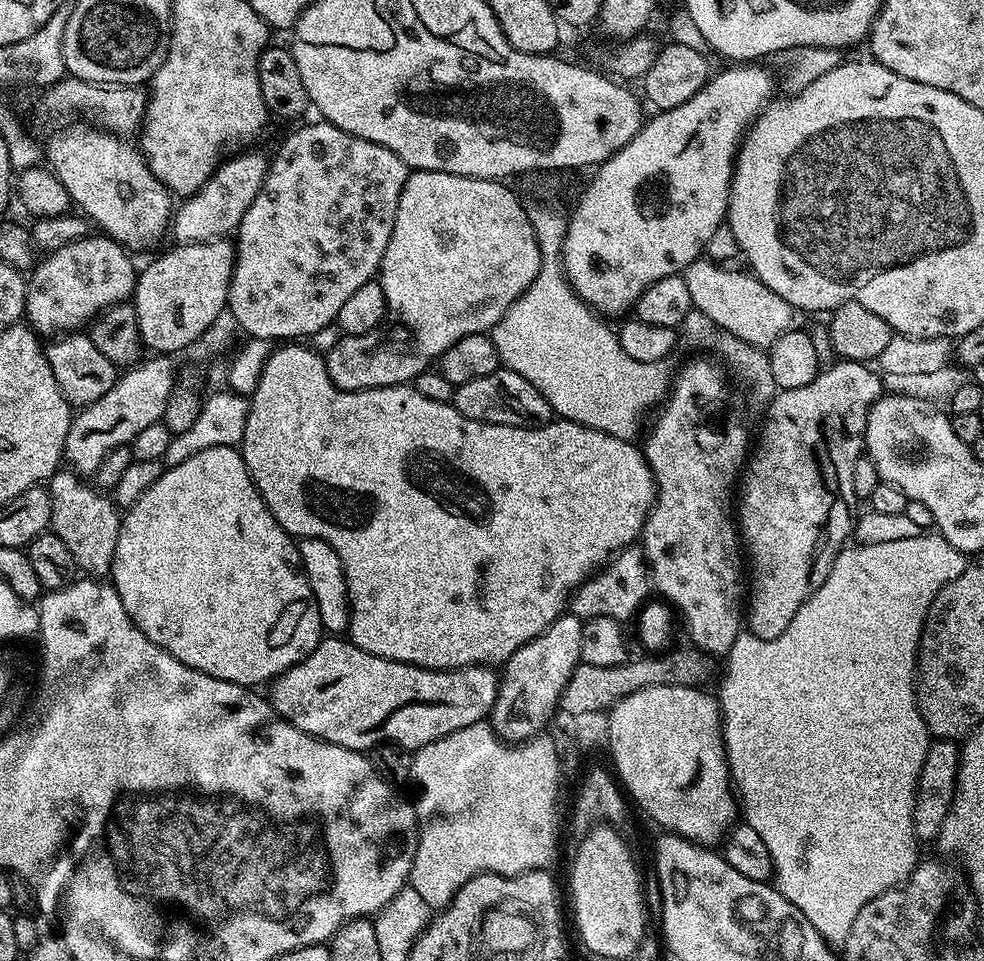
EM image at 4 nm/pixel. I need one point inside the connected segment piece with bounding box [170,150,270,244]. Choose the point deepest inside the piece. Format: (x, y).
(215, 211)

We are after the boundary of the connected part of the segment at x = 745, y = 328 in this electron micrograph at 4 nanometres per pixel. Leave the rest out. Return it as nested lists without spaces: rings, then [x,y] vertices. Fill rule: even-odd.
[[[701,258],[684,271],[693,307],[710,317],[713,324],[736,339],[756,347],[771,347],[782,333],[795,331],[799,309],[757,279],[752,273],[720,268]]]

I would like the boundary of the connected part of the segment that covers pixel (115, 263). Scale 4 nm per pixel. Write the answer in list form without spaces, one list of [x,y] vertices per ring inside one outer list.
[[[89,234],[70,242],[56,252],[49,252],[32,268],[27,277],[28,297],[24,303],[26,320],[37,333],[57,328],[57,333],[71,334],[95,321],[100,313],[116,304],[133,299],[137,265],[132,265],[129,249],[107,234]]]

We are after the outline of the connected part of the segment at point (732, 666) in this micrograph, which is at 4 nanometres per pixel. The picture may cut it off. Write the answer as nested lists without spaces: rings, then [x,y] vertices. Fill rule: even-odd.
[[[921,534],[874,545],[853,543],[840,549],[826,582],[818,586],[815,594],[801,606],[798,614],[794,614],[790,626],[786,626],[778,638],[763,640],[744,630],[732,649],[726,653],[728,665],[724,668],[724,681],[718,691],[720,722],[724,726],[724,753],[728,759],[728,772],[732,775],[742,805],[743,819],[754,830],[758,830],[766,850],[770,850],[774,886],[785,898],[794,902],[802,914],[806,914],[808,921],[822,933],[829,945],[843,945],[844,939],[850,934],[850,926],[854,926],[854,918],[858,918],[858,910],[862,910],[862,906],[866,906],[874,897],[903,884],[916,869],[918,841],[912,815],[916,783],[922,762],[926,762],[926,750],[930,743],[930,733],[916,701],[916,651],[920,648],[922,630],[934,598],[942,586],[962,574],[964,567],[965,553],[950,546],[950,542],[946,542],[939,534]]]

